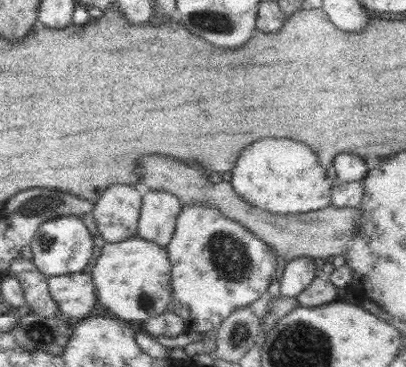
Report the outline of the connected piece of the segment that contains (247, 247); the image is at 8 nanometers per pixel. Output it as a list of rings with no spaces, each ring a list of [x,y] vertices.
[[[185,205],[168,250],[173,263],[173,291],[176,296],[171,310],[186,319],[187,332],[217,331],[237,309],[250,307],[259,301],[269,291],[279,269],[278,254],[272,244],[261,239],[245,224],[225,215],[219,207]]]

